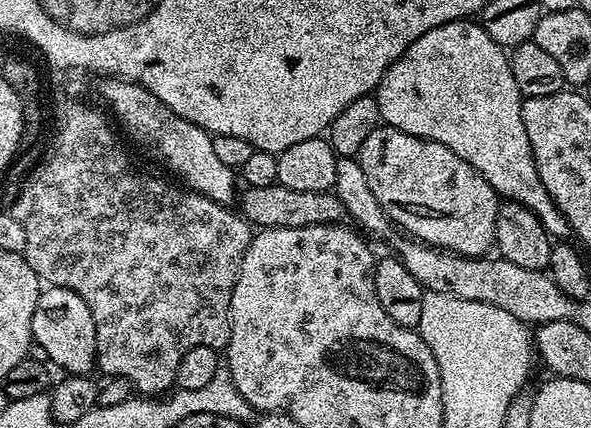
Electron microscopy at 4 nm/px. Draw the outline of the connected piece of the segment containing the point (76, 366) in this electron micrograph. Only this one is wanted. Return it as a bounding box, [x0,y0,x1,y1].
[32,286,96,375]

